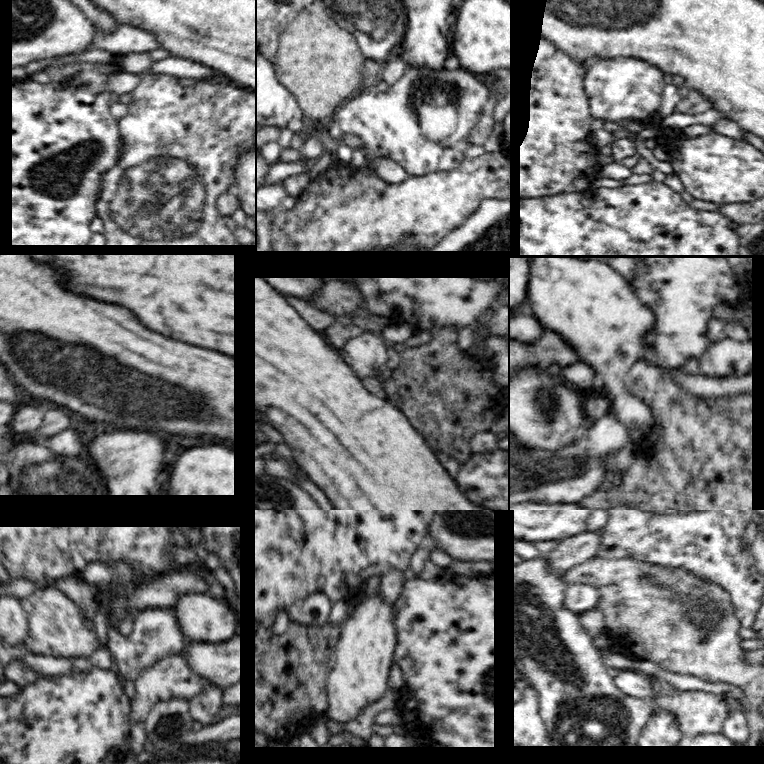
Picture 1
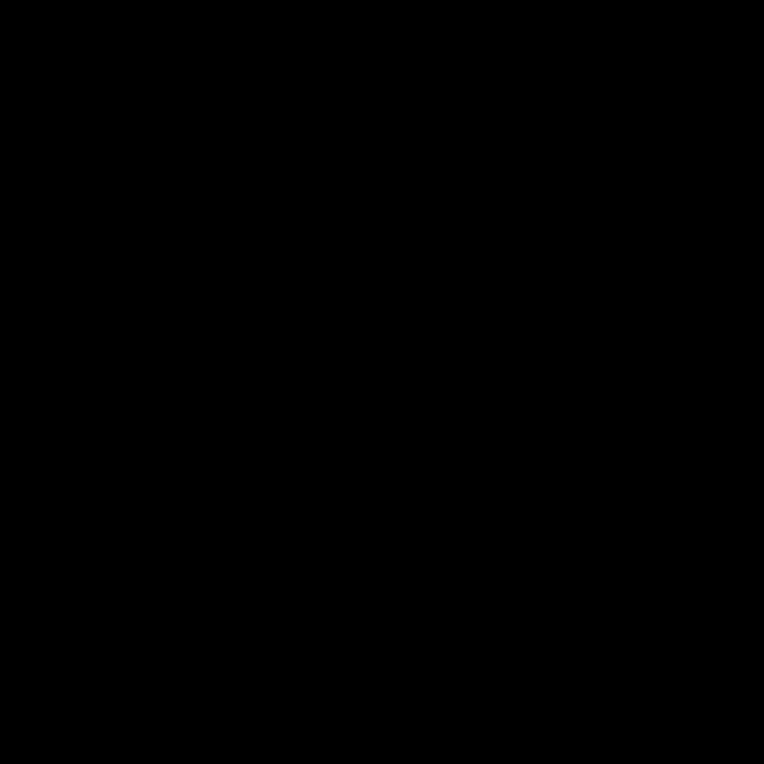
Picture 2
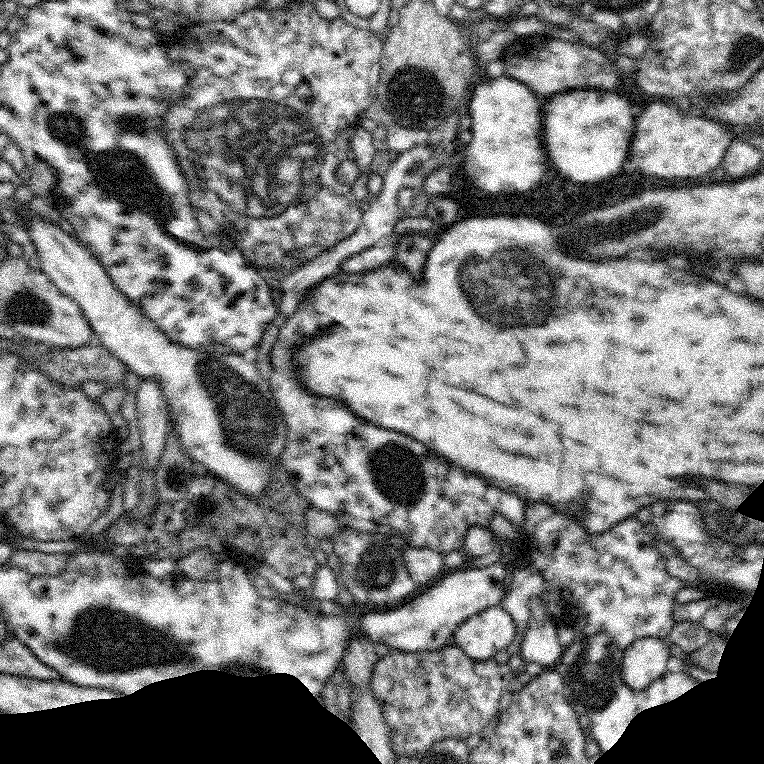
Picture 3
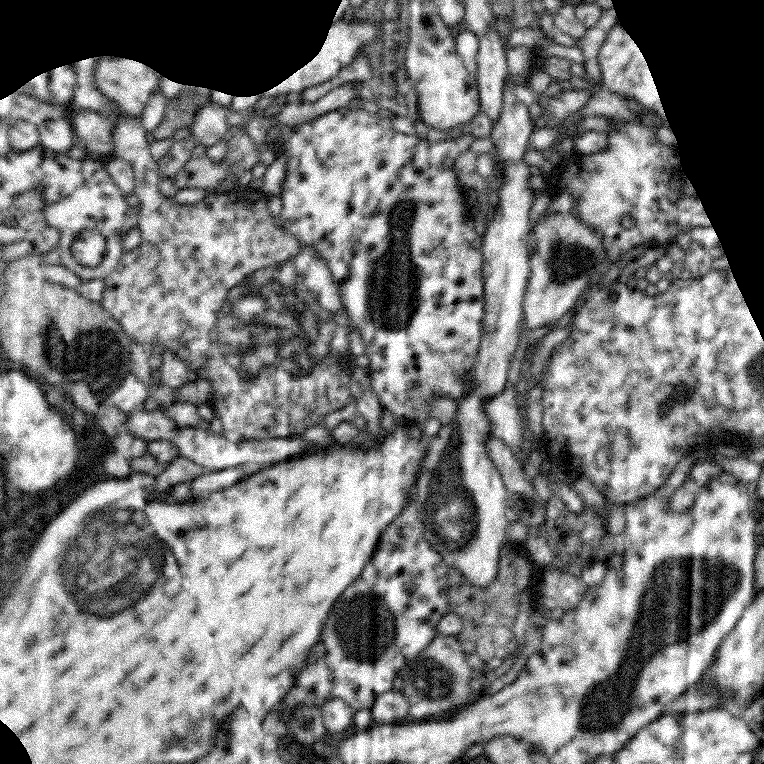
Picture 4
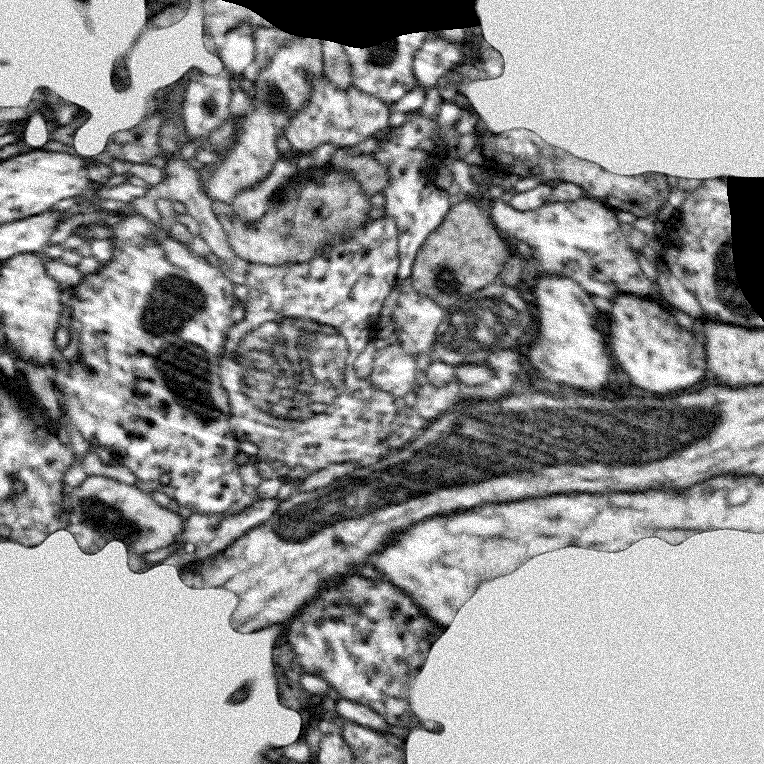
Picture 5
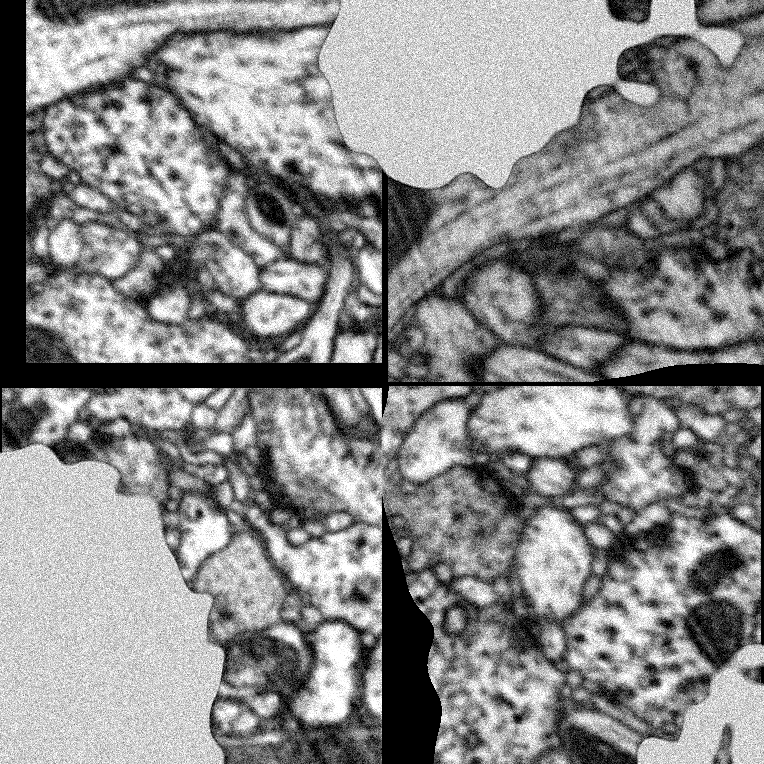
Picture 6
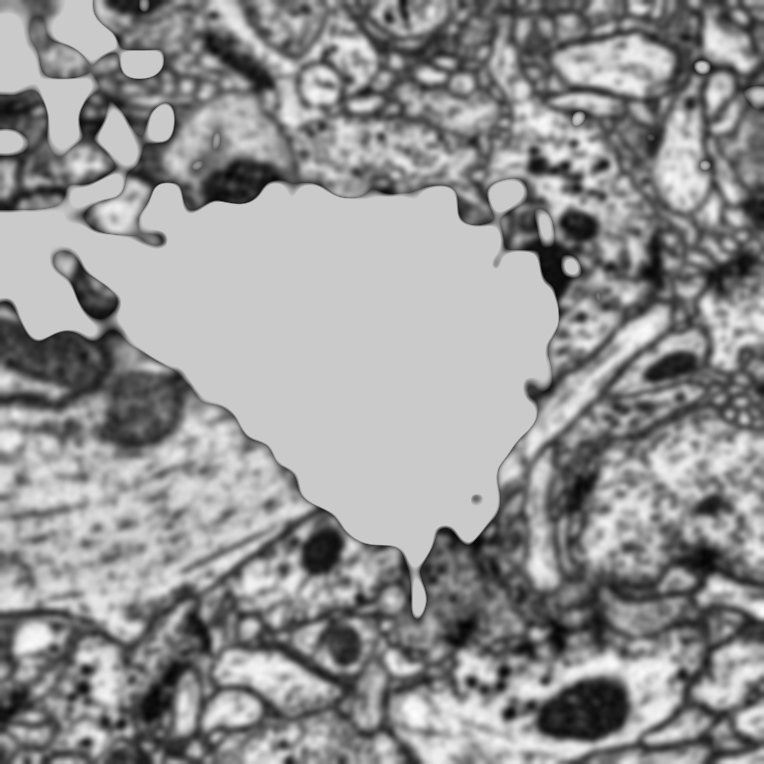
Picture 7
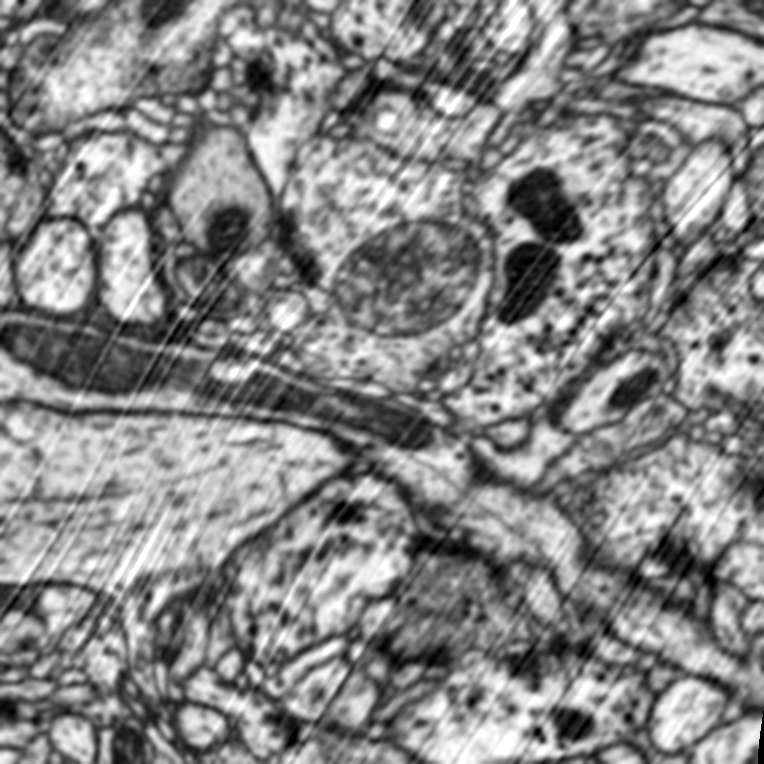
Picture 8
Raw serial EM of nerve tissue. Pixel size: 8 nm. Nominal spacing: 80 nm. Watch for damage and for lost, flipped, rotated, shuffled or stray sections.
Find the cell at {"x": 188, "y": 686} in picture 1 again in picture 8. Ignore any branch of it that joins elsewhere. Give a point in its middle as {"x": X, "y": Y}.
{"x": 220, "y": 636}

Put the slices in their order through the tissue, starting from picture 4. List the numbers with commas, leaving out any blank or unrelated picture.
4, 3, 7, 8, 5, 6, 1

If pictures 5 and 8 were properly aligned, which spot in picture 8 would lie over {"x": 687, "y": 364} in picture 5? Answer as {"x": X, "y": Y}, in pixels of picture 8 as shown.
{"x": 30, "y": 292}

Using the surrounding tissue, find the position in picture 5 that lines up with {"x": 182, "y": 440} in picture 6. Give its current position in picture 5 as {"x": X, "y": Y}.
{"x": 392, "y": 148}

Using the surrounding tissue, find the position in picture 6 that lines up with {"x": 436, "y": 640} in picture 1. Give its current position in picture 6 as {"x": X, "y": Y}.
{"x": 630, "y": 637}

